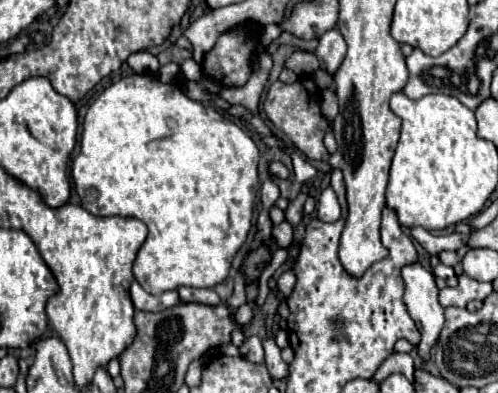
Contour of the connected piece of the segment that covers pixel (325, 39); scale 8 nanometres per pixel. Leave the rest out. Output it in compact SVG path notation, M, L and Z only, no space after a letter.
M338 29L326 31L320 37L320 43L316 47L316 57L320 61L320 69L334 75L338 65L342 63L344 55L346 55L346 43L344 43L344 37L340 35L340 31Z

